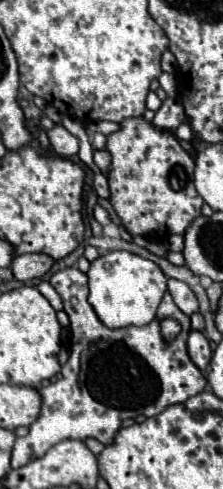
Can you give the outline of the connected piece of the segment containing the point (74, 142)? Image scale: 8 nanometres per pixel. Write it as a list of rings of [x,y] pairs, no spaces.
[[[62,124],[48,130],[48,138],[58,156],[70,158],[70,156],[78,154],[78,138],[74,134],[70,134]]]

